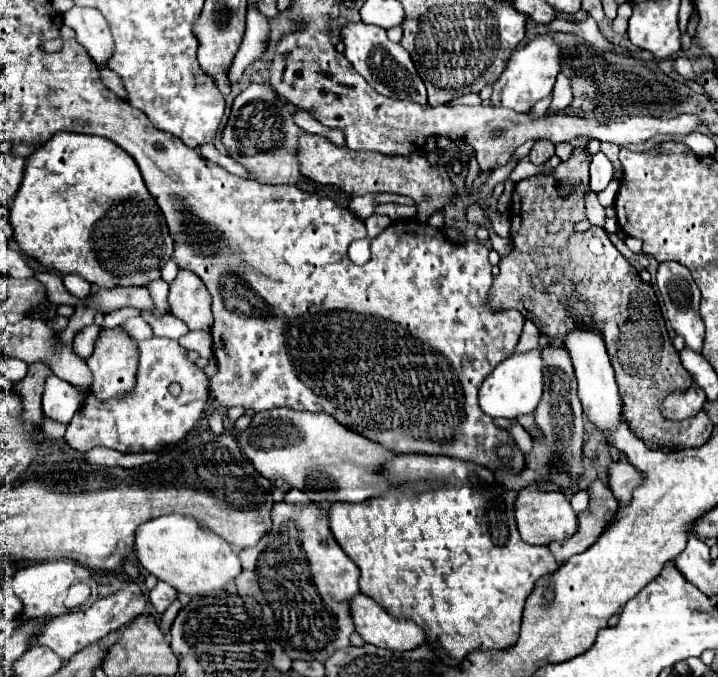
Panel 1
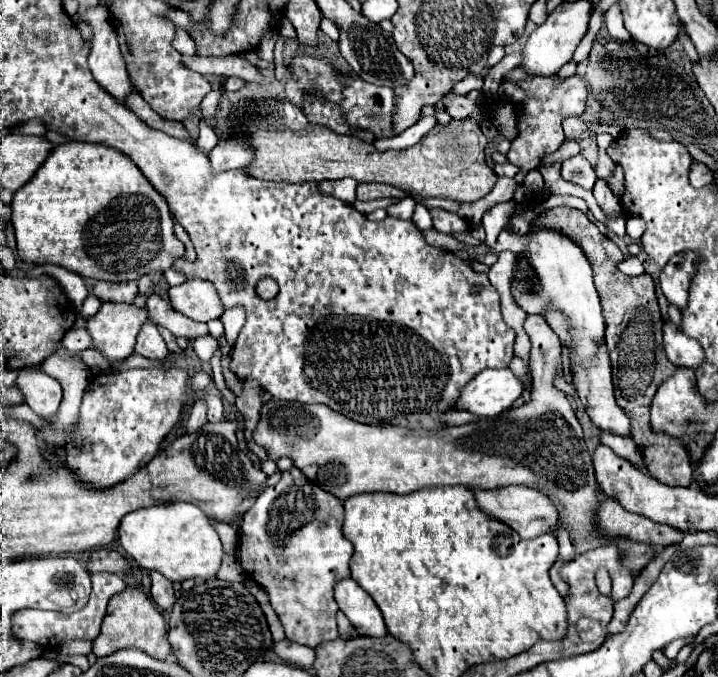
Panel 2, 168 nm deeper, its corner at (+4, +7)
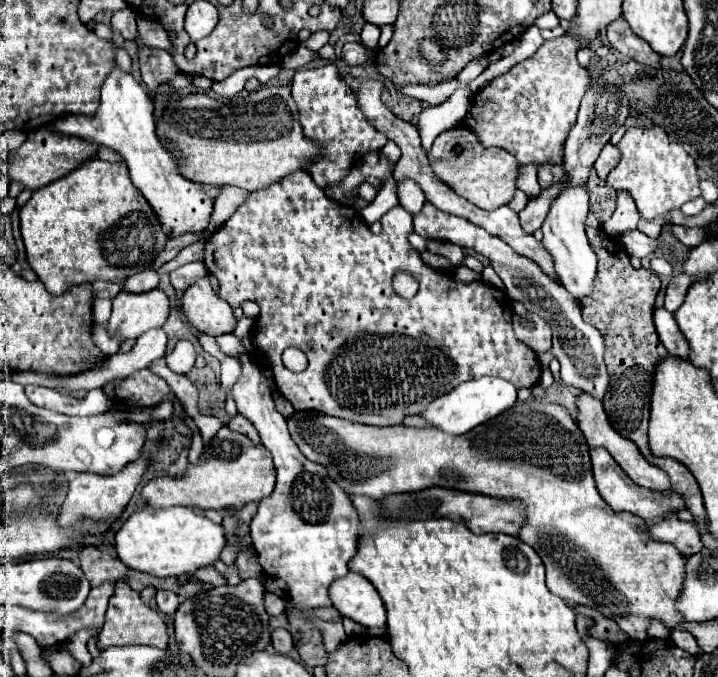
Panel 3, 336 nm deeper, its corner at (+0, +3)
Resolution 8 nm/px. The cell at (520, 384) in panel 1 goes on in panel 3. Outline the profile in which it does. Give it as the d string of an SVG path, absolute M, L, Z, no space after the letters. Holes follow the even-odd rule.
M481 377L481 379L465 381L459 387L455 387L451 393L437 397L433 403L429 403L429 407L425 407L425 411L421 411L421 417L425 419L427 425L437 427L449 435L465 435L473 427L511 409L515 401L517 401L517 389L509 381L499 377Z

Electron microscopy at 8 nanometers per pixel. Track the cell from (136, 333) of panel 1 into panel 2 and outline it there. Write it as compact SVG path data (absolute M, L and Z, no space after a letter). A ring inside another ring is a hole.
M145 323L136 338L135 353L148 359L165 359L169 355L163 337L153 323Z

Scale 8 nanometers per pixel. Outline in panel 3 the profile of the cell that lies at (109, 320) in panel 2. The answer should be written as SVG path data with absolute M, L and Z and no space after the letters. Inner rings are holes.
M161 289L147 293L121 291L113 299L113 313L107 323L111 333L119 333L125 341L137 339L145 331L159 327L169 317L169 299Z

